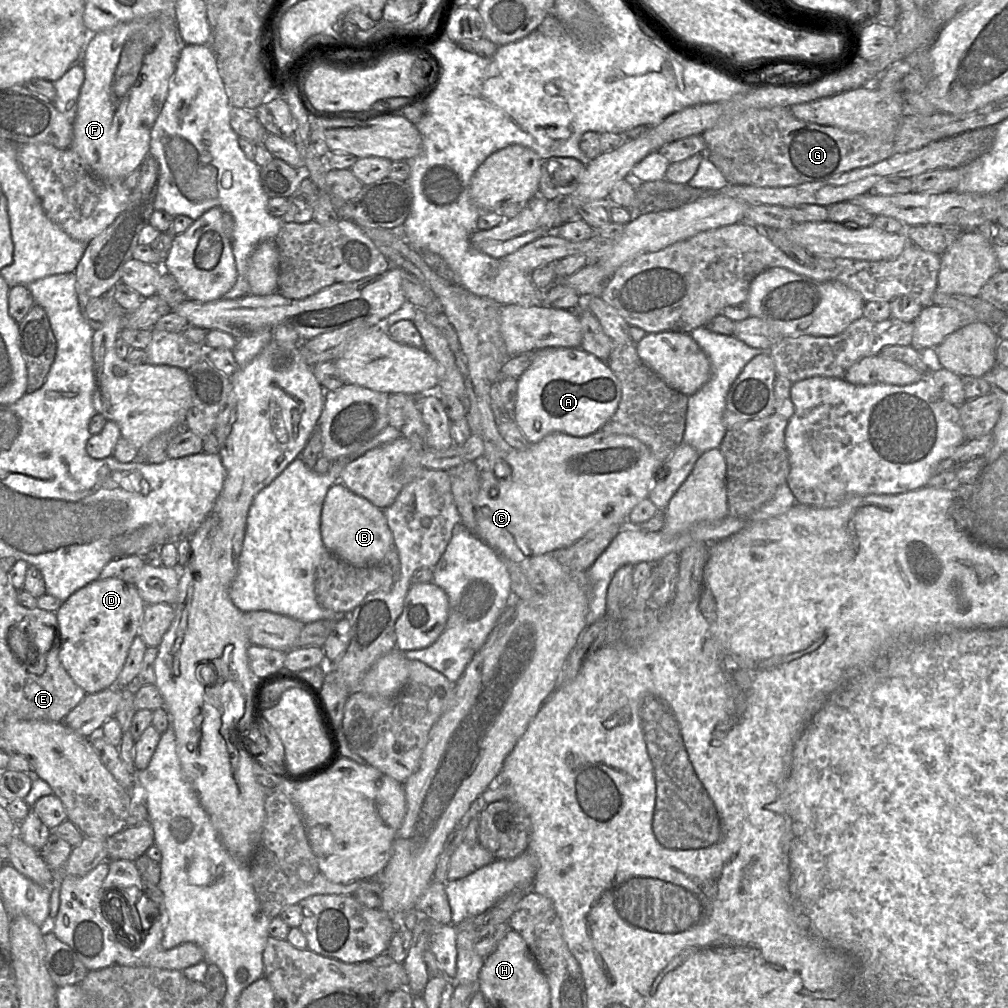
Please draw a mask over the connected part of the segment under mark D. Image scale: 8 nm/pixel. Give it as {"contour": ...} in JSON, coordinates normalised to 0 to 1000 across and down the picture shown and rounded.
{"contour":[[[117,573],[95,574],[75,586],[56,607],[61,633],[59,654],[72,676],[85,688],[113,682],[132,634],[137,630],[145,599],[133,579]]]}

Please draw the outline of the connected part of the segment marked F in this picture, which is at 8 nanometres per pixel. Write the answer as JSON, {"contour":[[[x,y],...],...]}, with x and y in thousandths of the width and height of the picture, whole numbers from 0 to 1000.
{"contour":[[[175,14],[174,19],[136,19],[88,35],[77,61],[83,67],[83,81],[77,96],[69,148],[99,177],[123,179],[139,167],[148,154],[150,129],[164,103],[168,80],[181,45],[175,25]]]}

